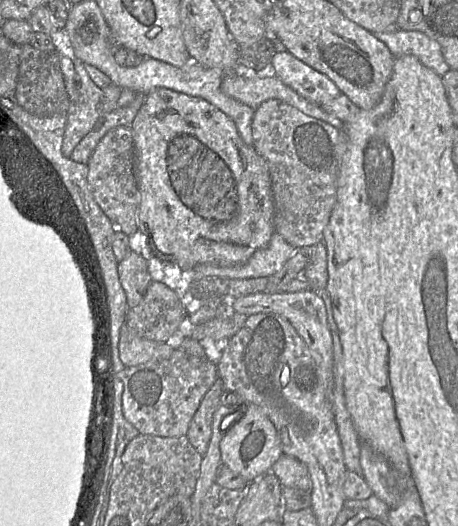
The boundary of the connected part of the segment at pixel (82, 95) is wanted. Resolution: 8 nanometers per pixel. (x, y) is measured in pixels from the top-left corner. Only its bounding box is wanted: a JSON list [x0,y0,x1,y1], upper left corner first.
[58,47,103,157]

